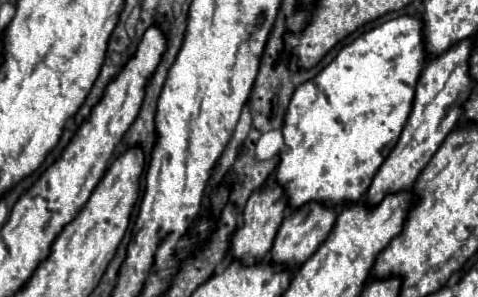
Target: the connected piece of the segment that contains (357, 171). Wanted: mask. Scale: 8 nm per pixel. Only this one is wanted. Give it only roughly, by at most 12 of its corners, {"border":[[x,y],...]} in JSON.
{"border":[[423,20],[361,34],[287,108],[291,206],[365,198],[413,108]]}

